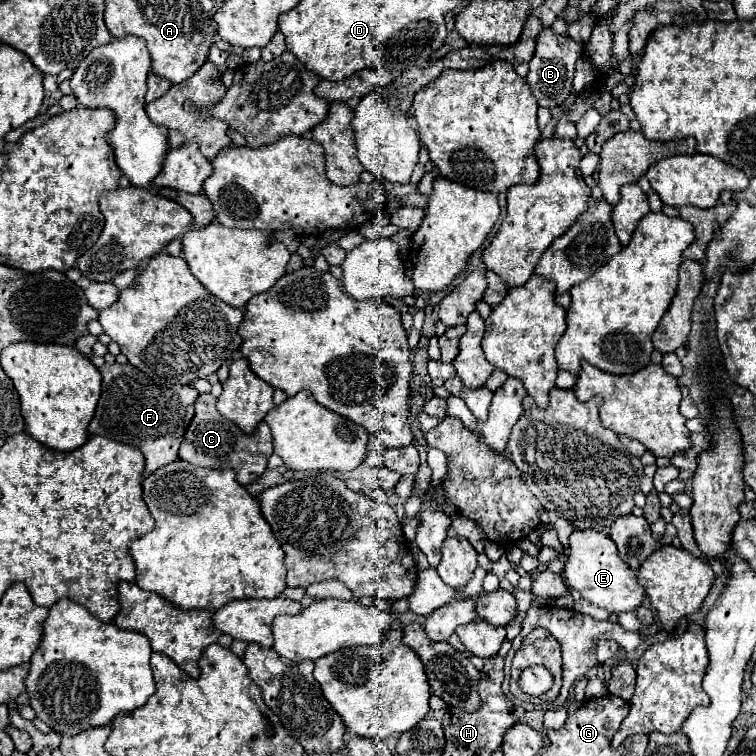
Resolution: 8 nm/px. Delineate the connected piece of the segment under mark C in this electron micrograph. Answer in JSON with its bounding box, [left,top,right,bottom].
[180,394,272,486]

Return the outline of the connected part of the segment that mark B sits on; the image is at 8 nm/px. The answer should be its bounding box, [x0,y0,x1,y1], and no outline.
[528,28,582,108]

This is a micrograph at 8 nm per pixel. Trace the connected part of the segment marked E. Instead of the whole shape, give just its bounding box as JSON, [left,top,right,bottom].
[564,530,644,614]

